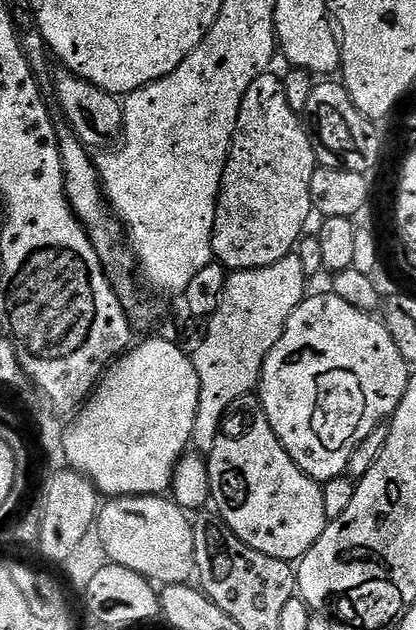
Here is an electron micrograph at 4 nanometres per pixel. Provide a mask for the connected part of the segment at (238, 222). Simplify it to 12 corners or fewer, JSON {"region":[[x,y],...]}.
{"region":[[283,79],[242,98],[212,255],[254,271],[314,216],[318,165]]}

